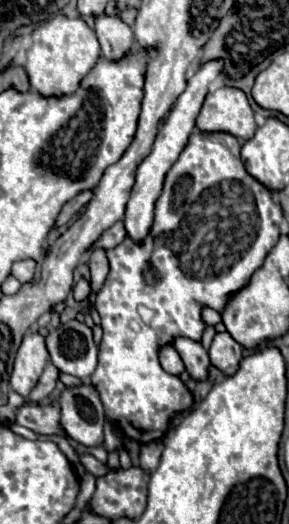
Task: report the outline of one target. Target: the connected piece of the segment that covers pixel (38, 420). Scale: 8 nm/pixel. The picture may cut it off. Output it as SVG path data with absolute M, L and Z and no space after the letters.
M52 404L44 406L22 406L16 410L16 424L30 428L40 436L62 434L60 428L60 408Z

